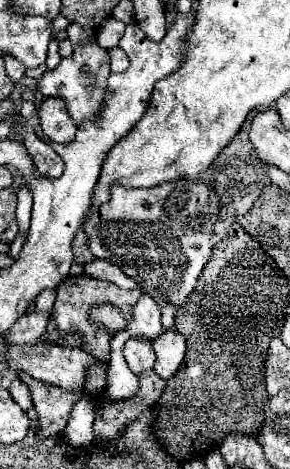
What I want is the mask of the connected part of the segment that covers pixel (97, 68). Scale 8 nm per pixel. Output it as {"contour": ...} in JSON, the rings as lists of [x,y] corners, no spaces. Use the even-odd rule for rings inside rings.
{"contour":[[[96,40],[92,42],[82,42],[74,46],[74,54],[70,58],[64,58],[58,68],[46,70],[44,76],[38,80],[36,88],[44,96],[60,96],[64,98],[68,112],[76,124],[80,124],[84,118],[92,118],[100,110],[100,102],[106,94],[108,86],[108,76],[110,76],[110,58],[108,50],[102,50]]]}

